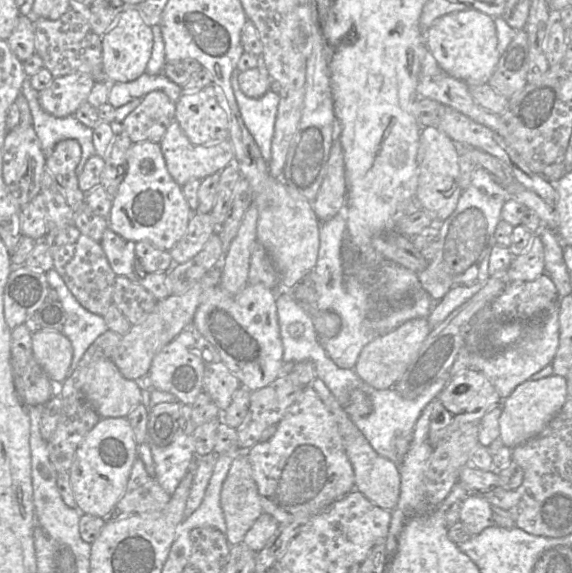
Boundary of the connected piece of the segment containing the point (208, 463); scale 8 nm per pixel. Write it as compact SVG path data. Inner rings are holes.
M215 451L198 457L197 468L195 464L195 474L186 501L185 517L190 516L202 503L218 457L219 454Z

